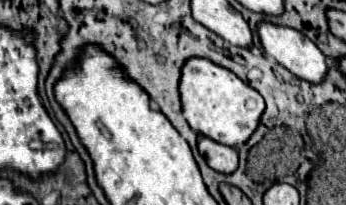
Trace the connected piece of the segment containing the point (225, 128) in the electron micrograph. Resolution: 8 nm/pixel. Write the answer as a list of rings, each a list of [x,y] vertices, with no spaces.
[[[189,59],[183,65],[179,91],[183,99],[183,113],[191,129],[227,147],[239,147],[247,143],[265,111],[265,101],[253,87],[209,59]]]

